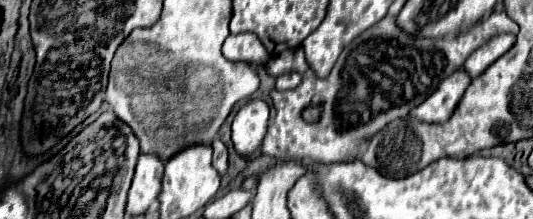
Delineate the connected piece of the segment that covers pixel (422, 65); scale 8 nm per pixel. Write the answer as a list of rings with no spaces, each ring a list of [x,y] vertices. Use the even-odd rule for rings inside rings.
[[[384,16],[380,22],[376,22],[372,28],[362,32],[342,50],[332,72],[324,80],[314,74],[300,46],[290,48],[282,52],[280,56],[272,58],[266,68],[268,72],[276,72],[274,76],[280,76],[288,70],[298,72],[302,74],[302,84],[296,90],[286,90],[286,92],[272,90],[270,92],[272,104],[276,108],[276,120],[268,128],[268,134],[262,142],[262,152],[274,158],[280,158],[280,160],[306,160],[306,162],[320,162],[320,164],[356,160],[368,138],[372,138],[388,122],[396,118],[404,118],[412,108],[422,104],[438,88],[438,84],[444,78],[448,78],[452,72],[462,68],[466,58],[476,48],[480,48],[484,42],[486,40],[482,38],[478,24],[472,26],[468,32],[460,32],[452,38],[416,38],[416,36],[406,34],[402,28],[398,28],[396,18]],[[310,104],[322,104],[322,120],[318,120],[318,124],[306,124],[306,120],[302,120],[302,112]]]

